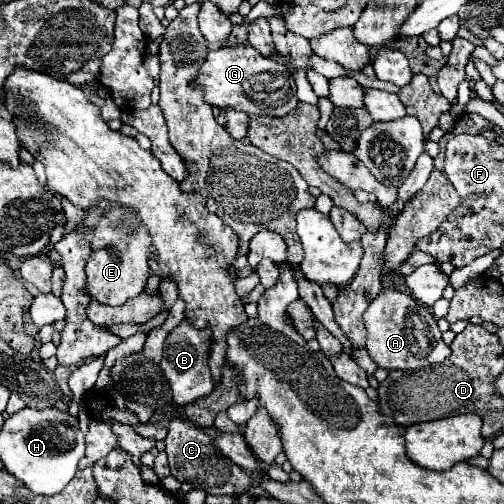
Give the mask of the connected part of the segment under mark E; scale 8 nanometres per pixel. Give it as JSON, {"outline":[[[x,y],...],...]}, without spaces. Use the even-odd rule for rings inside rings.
{"outline":[[[101,199],[97,209],[87,211],[87,219],[83,223],[91,229],[93,235],[93,253],[85,267],[85,293],[103,305],[123,305],[127,299],[141,295],[149,279],[147,261],[151,257],[151,239],[145,227],[137,223],[137,215],[127,207]],[[129,229],[131,233],[127,235]]]}

